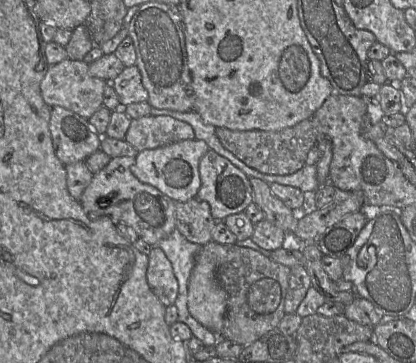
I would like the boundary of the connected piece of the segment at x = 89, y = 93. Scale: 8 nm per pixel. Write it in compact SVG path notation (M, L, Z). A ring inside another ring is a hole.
M65 60L48 67L40 84L41 95L50 107L60 106L89 119L103 106L103 92L108 82L89 74L89 65L83 60Z

